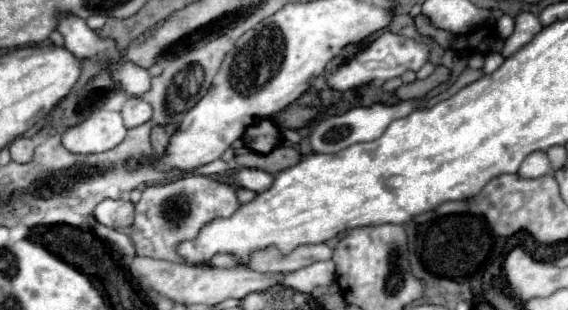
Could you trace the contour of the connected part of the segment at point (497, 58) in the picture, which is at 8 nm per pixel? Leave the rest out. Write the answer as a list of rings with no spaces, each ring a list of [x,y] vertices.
[[[490,53],[490,55],[487,55],[484,59],[484,73],[494,73],[502,63],[504,63],[504,57],[502,57],[500,53]]]

